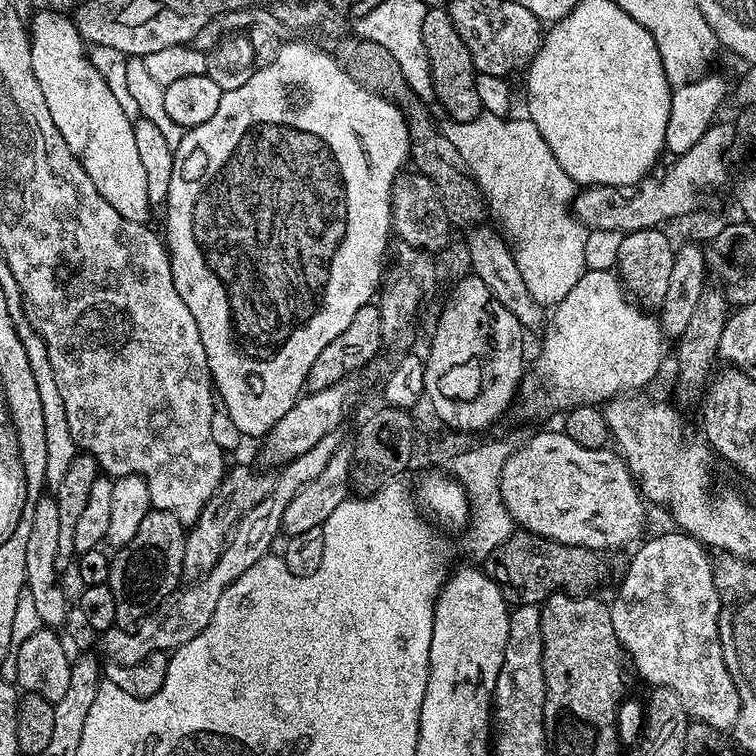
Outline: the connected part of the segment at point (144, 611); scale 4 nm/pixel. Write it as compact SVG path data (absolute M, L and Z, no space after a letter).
M150 511L138 525L138 534L130 538L124 548L115 549L111 557L112 569L107 584L114 594L116 607L115 627L124 630L144 619L153 608L157 607L172 592L181 587L184 571L182 570L182 554L186 550L186 525L173 512Z

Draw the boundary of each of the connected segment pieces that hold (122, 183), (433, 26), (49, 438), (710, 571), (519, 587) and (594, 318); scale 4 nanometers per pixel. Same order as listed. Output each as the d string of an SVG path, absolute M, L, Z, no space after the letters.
M37 11L30 20L30 66L34 66L34 78L38 78L38 86L46 97L46 106L50 109L50 118L54 118L54 126L58 126L58 134L66 138L66 146L78 158L82 170L90 174L90 182L98 186L98 194L122 214L122 218L130 218L130 222L145 223L149 218L148 211L153 211L150 194L146 194L146 169L138 158L138 146L134 143L133 117L128 116L118 106L118 98L110 94L110 86L98 74L94 66L86 42L76 28L76 21L71 15L63 16L60 12Z
M434 6L428 8L428 13L422 23L422 41L426 46L427 57L430 62L430 77L433 79L433 94L435 103L444 107L449 121L470 122L478 118L482 109L475 86L478 75L474 62L470 58L470 50L466 50L466 42L454 30L454 22L450 22L447 7Z
M13 299L9 303L8 313L10 322L14 322L14 330L22 342L22 347L26 350L26 359L30 362L30 371L34 373L34 382L38 382L38 398L42 398L42 426L46 430L44 483L49 489L54 490L62 482L70 462L74 462L78 449L70 434L70 426L66 423L66 406L62 406L62 394L58 394L58 382L54 382L54 370L50 370L50 358L46 354L46 342L42 342L42 334L38 334L38 330L34 330L20 299Z
M671 531L661 536L649 535L633 554L624 572L624 581L616 597L610 600L614 634L618 634L631 667L632 664L636 667L637 674L648 686L669 688L677 692L688 709L689 717L699 723L731 730L735 728L740 713L740 699L734 678L730 678L730 670L726 670L726 662L722 658L720 599L714 586L714 560L708 557L709 549L699 540L687 532Z
M523 530L513 531L506 542L502 542L493 552L489 552L482 561L484 573L498 585L504 592L504 597L513 605L518 604L543 604L548 597L558 591L569 594L588 594L593 591L592 587L600 580L604 572L604 560L599 551L594 548L582 546L570 546L562 542L554 542L550 538L542 538L533 532Z
M584 271L570 292L551 309L550 323L543 333L544 345L536 356L536 365L533 368L531 365L518 389L518 406L520 404L522 415L536 416L539 412L556 412L559 408L567 410L577 404L600 406L615 396L635 393L641 389L638 387L650 383L659 374L666 343L664 331L651 311L641 310L631 302L624 281L615 271Z

